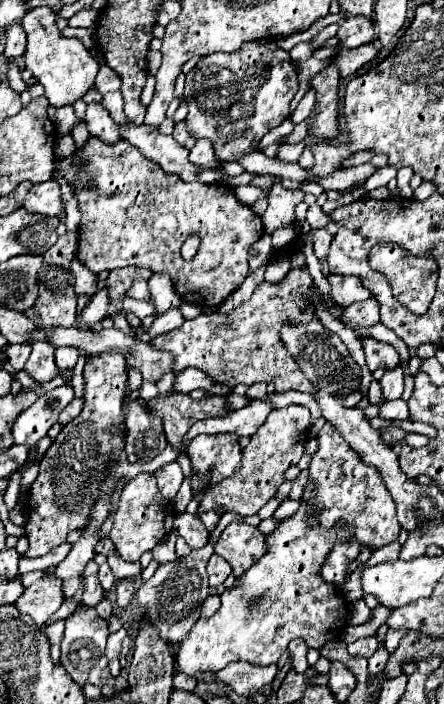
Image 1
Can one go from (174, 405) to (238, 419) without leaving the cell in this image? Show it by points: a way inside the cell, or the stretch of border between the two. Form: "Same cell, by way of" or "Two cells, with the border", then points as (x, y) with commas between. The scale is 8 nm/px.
Two cells, with the border (181, 446), (180, 443), (184, 439), (184, 435), (194, 423), (205, 418), (228, 415), (231, 411)

